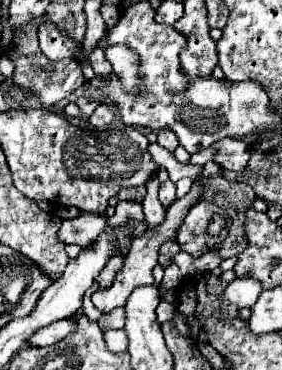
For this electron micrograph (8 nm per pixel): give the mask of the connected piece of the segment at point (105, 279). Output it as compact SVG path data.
M118 255L118 257L114 257L114 259L102 269L102 273L100 273L100 277L96 279L96 283L98 283L100 287L108 287L108 285L112 285L114 275L120 271L120 267L122 267L122 257Z

